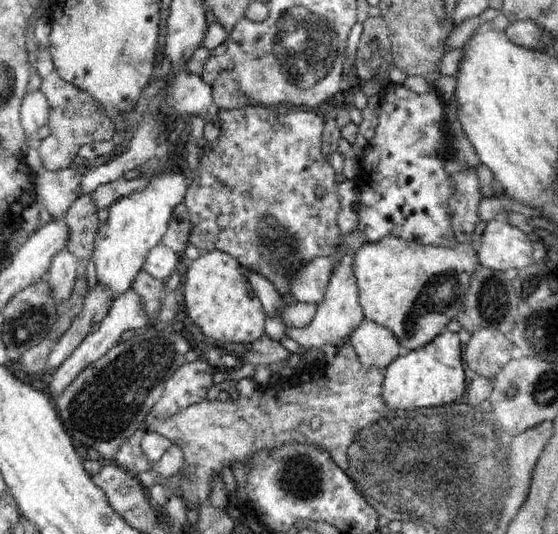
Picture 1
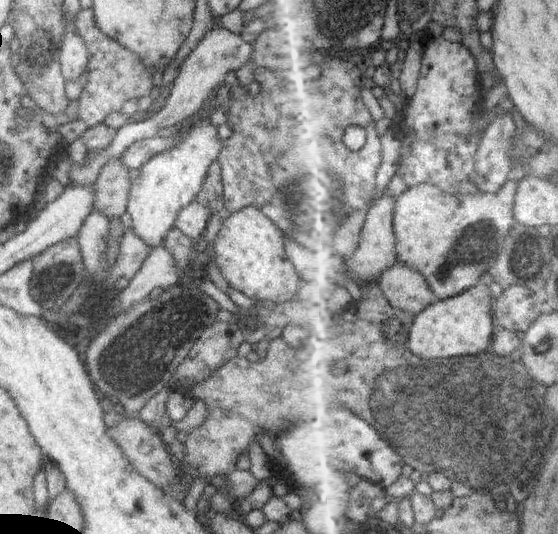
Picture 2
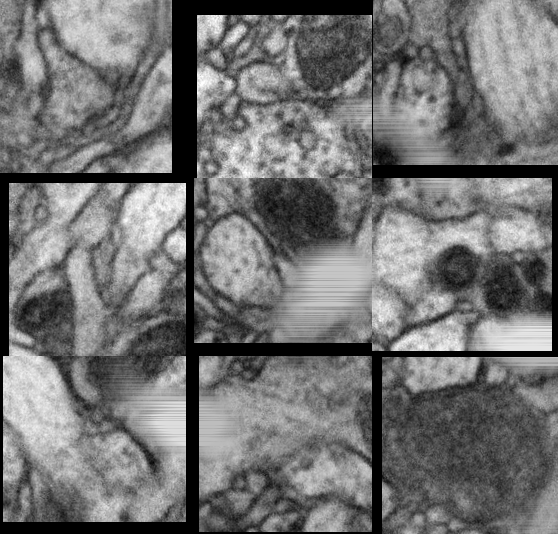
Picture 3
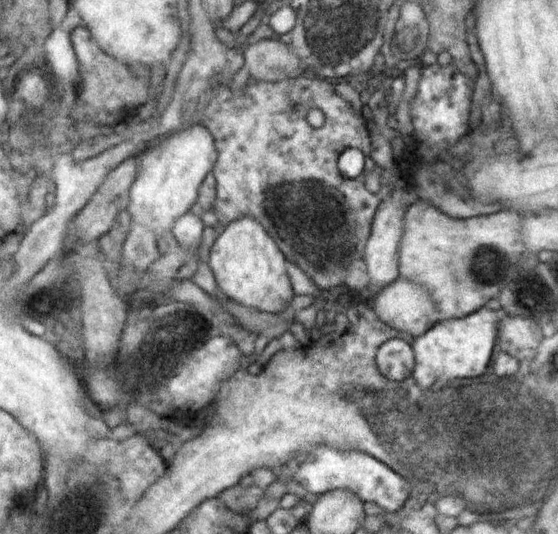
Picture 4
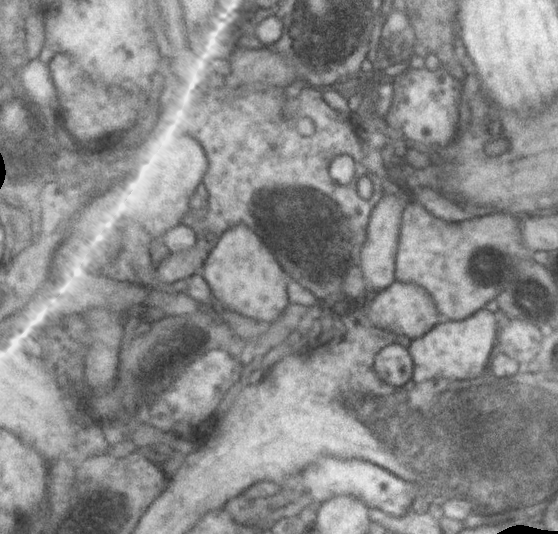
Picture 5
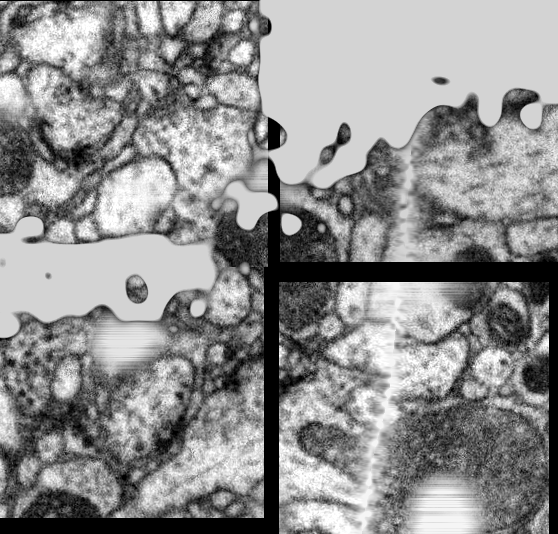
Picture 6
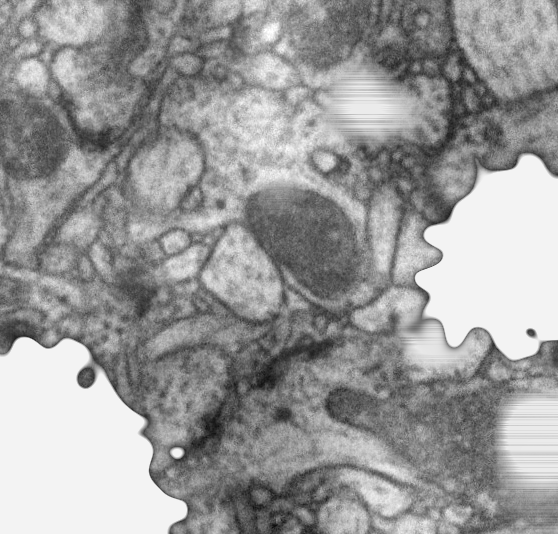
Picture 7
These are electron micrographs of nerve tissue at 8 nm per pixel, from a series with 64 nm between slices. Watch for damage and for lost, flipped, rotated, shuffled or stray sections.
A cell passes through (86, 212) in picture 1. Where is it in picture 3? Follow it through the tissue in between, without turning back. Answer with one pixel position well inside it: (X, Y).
(94, 225)

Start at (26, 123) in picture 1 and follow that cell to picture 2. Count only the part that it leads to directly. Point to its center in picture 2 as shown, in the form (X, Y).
(75, 56)

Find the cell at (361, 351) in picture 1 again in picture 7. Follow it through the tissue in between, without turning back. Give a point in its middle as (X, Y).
(405, 310)

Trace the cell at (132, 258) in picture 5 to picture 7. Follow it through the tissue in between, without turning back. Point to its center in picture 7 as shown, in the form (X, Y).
(258, 150)

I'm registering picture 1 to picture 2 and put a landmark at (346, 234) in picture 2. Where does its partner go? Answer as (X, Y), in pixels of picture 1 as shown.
(317, 286)

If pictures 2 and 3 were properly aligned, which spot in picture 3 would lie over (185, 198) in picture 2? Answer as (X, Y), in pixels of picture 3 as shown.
(170, 225)

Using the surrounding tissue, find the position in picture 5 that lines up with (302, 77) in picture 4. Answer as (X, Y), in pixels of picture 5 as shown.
(290, 87)

